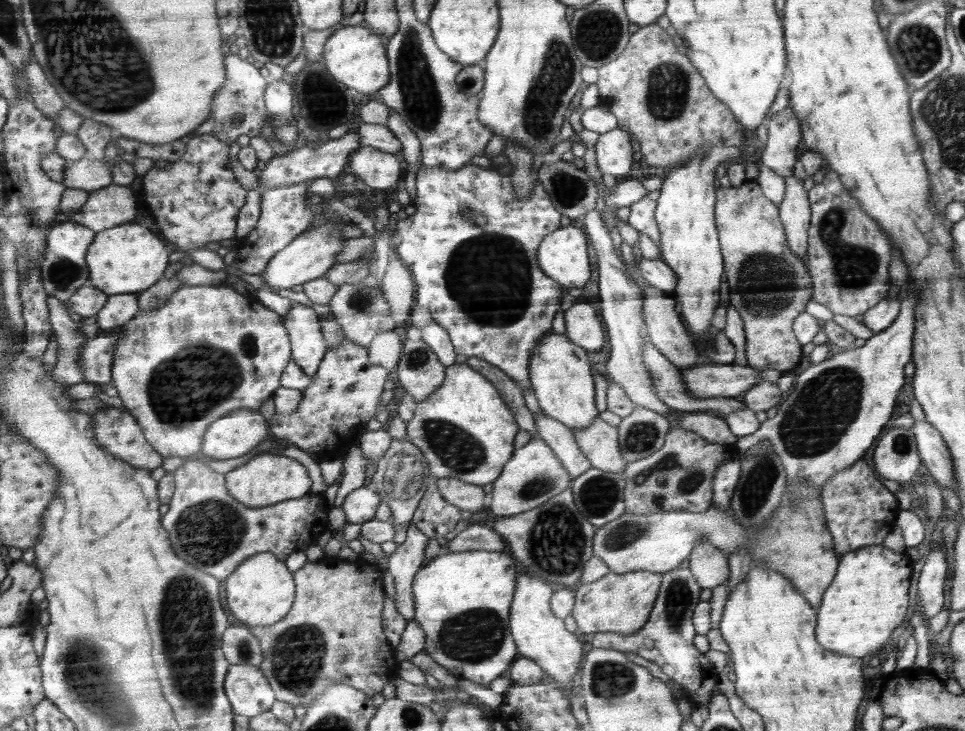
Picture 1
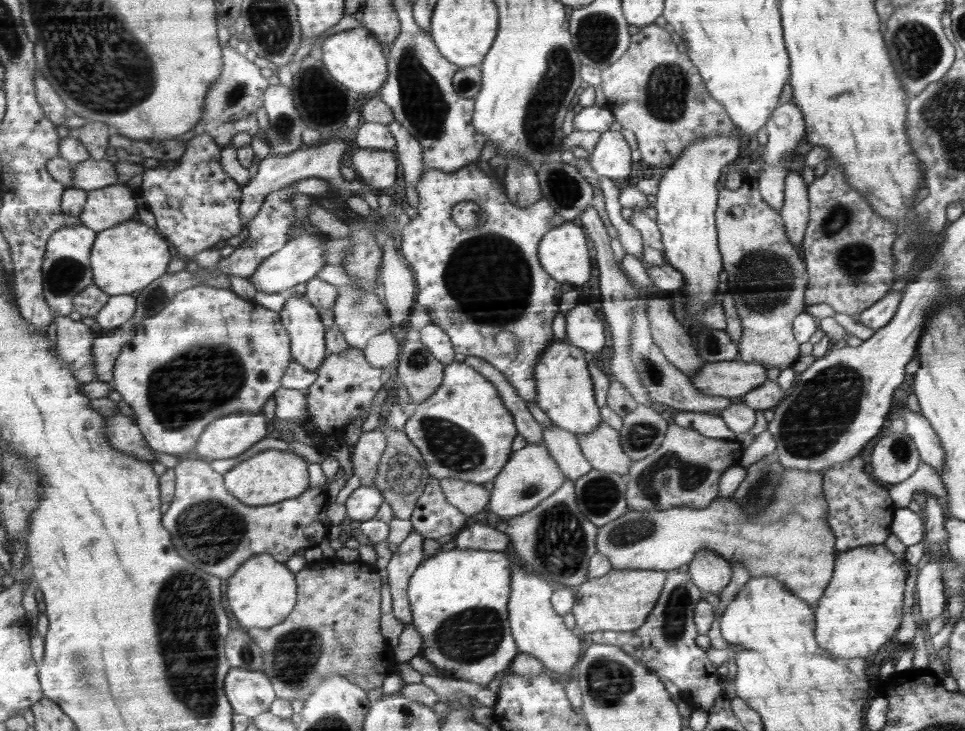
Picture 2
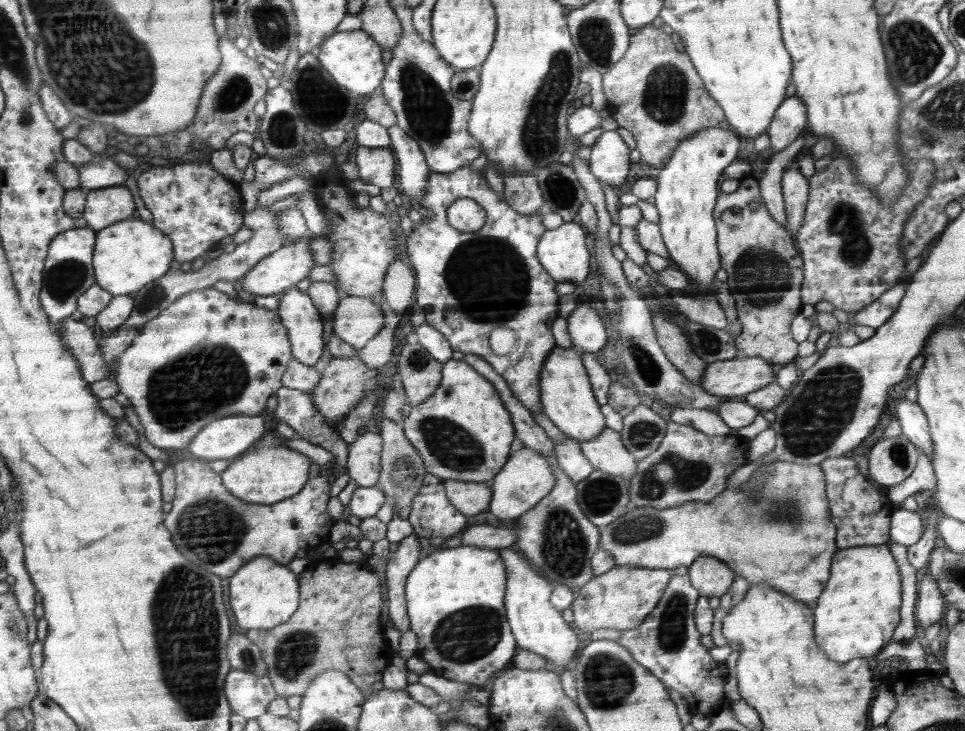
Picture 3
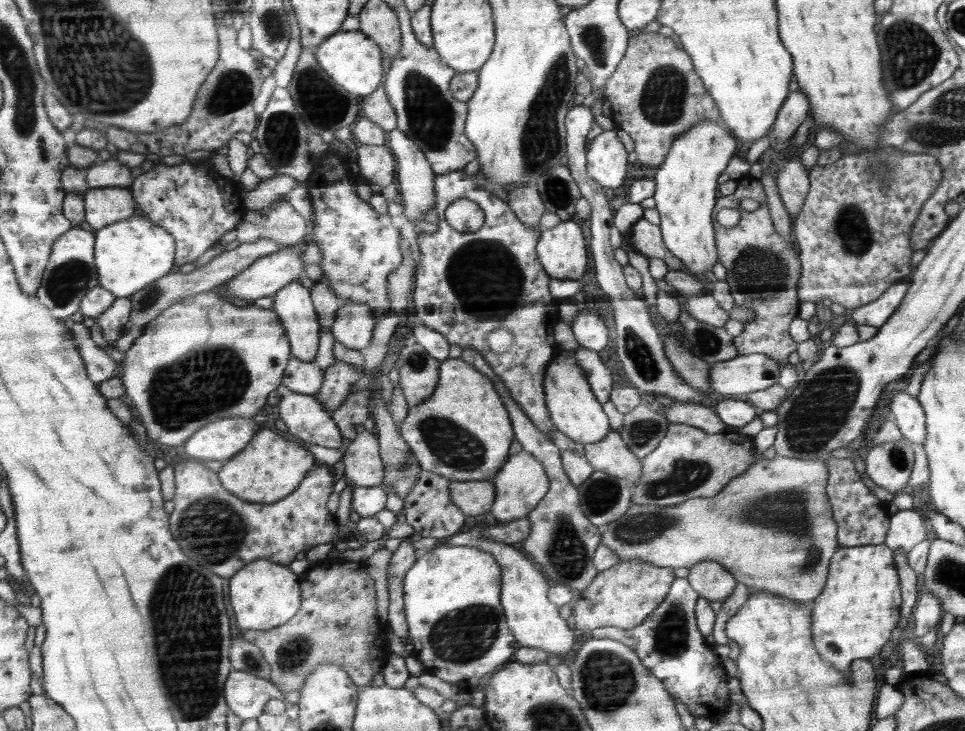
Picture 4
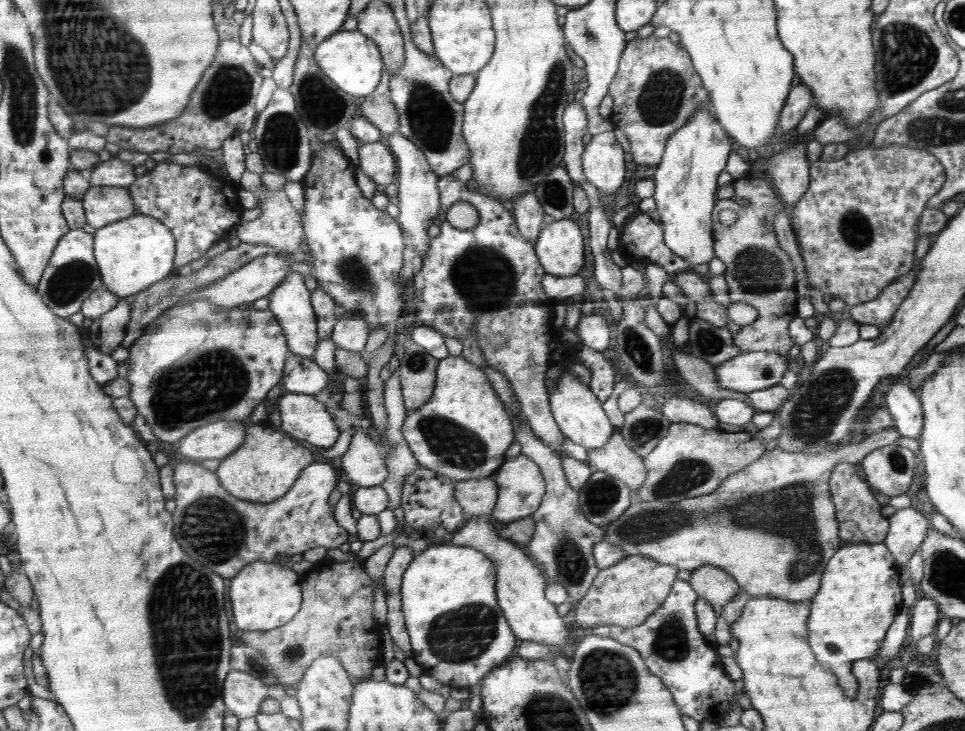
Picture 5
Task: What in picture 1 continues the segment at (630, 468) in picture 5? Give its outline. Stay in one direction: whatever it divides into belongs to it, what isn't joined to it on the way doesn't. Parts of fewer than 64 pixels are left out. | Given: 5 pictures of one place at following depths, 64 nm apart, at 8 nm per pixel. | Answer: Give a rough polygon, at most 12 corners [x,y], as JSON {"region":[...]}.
{"region":[[603,419],[573,433],[593,467],[622,472],[618,429]]}

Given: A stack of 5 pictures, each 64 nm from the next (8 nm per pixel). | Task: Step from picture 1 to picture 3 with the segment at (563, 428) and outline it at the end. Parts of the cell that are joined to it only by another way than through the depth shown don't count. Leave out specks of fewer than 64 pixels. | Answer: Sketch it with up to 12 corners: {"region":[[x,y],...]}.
{"region":[[579,441],[554,443],[559,467],[576,484],[595,471]]}

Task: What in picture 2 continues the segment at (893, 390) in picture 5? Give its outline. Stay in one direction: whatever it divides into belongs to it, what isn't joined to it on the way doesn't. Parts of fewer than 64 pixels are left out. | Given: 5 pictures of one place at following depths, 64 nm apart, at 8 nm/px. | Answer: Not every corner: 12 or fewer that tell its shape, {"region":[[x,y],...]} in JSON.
{"region":[[903,410],[905,430],[919,456],[937,473],[945,452],[928,419]]}

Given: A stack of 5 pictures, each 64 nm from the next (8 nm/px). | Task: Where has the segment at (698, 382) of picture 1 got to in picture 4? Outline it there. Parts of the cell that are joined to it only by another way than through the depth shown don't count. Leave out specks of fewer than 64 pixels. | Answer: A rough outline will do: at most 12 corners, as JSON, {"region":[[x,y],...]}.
{"region":[[766,354],[712,365],[712,387],[724,397],[776,384],[781,362]]}

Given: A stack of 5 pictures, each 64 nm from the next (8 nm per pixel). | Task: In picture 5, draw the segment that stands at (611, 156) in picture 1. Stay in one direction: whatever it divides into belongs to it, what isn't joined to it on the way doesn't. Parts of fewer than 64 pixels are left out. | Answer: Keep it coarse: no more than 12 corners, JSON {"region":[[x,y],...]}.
{"region":[[614,131],[584,146],[585,179],[612,196],[626,178]]}

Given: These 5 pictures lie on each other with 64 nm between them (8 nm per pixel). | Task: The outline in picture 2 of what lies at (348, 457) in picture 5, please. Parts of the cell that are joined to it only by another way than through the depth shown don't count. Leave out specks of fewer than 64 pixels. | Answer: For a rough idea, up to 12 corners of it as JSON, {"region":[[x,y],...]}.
{"region":[[381,428],[362,433],[353,446],[353,472],[372,486],[387,445]]}

